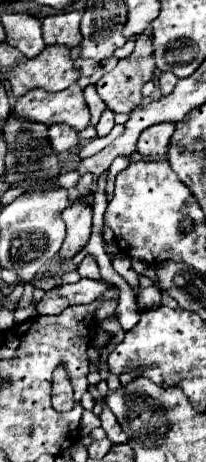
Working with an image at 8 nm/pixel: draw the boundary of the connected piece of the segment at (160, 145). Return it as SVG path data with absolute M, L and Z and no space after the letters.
M162 122L146 128L138 138L138 152L144 156L164 156L168 152L168 144L174 132L172 122Z

